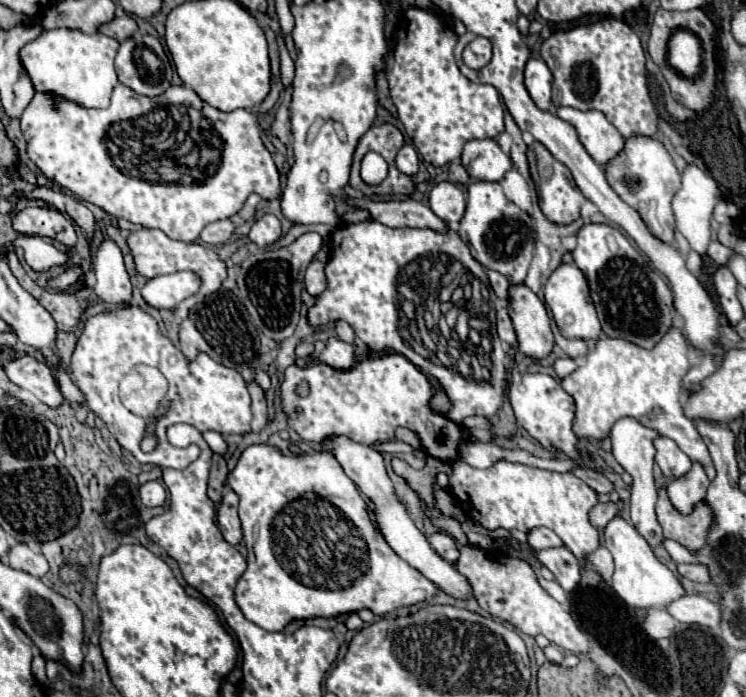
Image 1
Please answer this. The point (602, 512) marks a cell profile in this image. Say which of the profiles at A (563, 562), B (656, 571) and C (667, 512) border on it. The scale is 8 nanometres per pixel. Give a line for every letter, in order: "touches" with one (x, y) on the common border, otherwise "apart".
A: apart
B: touches (608, 522)
C: apart

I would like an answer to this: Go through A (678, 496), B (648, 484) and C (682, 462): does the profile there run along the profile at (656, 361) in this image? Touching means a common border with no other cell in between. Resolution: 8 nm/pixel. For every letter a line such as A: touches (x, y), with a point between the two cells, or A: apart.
A: touches (704, 469)
B: touches (636, 420)
C: touches (677, 445)

